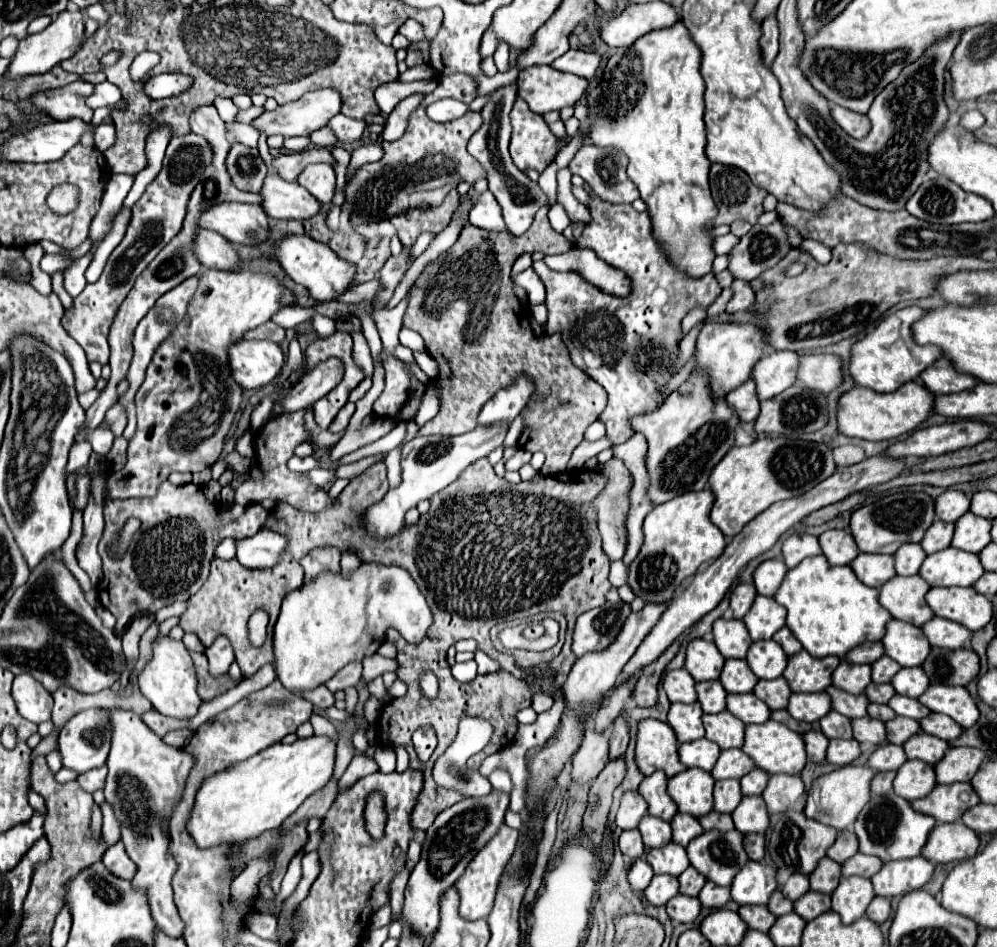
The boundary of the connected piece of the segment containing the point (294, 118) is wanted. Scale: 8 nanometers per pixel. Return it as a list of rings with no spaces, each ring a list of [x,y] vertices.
[[[326,88],[326,90],[316,90],[316,92],[308,92],[302,98],[298,98],[296,102],[290,104],[282,104],[272,112],[264,112],[262,116],[258,116],[252,126],[258,128],[260,132],[264,132],[266,136],[270,134],[282,134],[282,136],[310,136],[314,130],[320,130],[322,126],[326,126],[330,122],[332,116],[336,116],[342,108],[342,100],[340,94],[336,94],[336,90]]]

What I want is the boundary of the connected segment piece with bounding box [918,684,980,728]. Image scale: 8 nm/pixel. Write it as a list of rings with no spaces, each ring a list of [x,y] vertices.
[[[930,684],[926,692],[918,698],[926,708],[932,712],[940,712],[950,716],[954,722],[958,722],[962,728],[968,728],[976,724],[980,712],[976,708],[976,702],[962,686],[936,686]]]

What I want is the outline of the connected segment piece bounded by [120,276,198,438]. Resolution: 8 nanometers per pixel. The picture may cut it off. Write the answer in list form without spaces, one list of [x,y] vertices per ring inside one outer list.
[[[198,276],[196,278],[188,278],[184,280],[180,286],[168,290],[168,294],[162,294],[158,300],[156,300],[156,306],[152,306],[152,310],[140,320],[140,324],[136,326],[136,332],[134,332],[132,346],[133,346],[133,357],[132,362],[127,373],[126,379],[129,382],[129,388],[126,390],[126,394],[120,398],[120,404],[128,410],[128,426],[126,426],[126,438],[130,438],[134,434],[134,428],[136,428],[136,406],[134,406],[134,396],[140,388],[140,384],[144,382],[144,374],[146,374],[146,368],[152,360],[152,354],[154,350],[158,348],[158,344],[172,332],[172,328],[184,318],[186,314],[186,306],[188,306],[188,300],[194,296],[196,292],[196,284],[198,284]]]

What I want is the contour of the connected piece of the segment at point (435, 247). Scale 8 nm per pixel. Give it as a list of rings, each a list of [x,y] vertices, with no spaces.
[[[450,224],[444,232],[440,232],[440,234],[432,240],[432,244],[428,246],[428,250],[424,250],[424,252],[412,262],[412,266],[406,270],[404,278],[400,280],[400,286],[396,286],[396,292],[394,292],[394,298],[392,298],[390,304],[388,304],[388,310],[394,308],[394,306],[408,294],[412,282],[420,276],[420,272],[424,270],[424,266],[426,266],[428,262],[434,262],[442,252],[446,252],[446,250],[456,242],[458,230],[460,230],[458,226],[460,226],[460,224]]]

